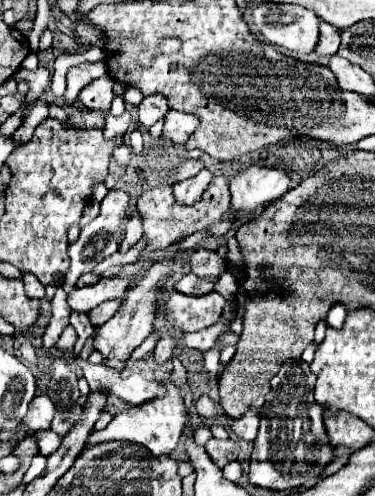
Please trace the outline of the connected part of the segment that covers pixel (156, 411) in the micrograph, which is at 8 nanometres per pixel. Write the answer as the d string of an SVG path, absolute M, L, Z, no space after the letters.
M165 371L161 379L161 387L167 391L165 397L157 397L151 401L145 401L141 405L135 405L119 415L113 417L113 421L101 429L101 431L91 431L85 447L97 445L97 443L107 443L107 441L131 441L147 447L153 455L163 455L171 453L181 437L181 431L187 421L187 407L185 407L185 397L179 385L173 381L173 371Z

